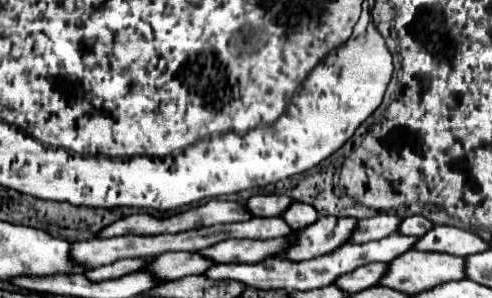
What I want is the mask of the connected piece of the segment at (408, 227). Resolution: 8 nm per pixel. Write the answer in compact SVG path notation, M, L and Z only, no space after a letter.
M413 215L413 217L405 217L401 223L401 231L403 235L413 235L413 237L423 237L429 229L433 229L435 223L423 215Z

